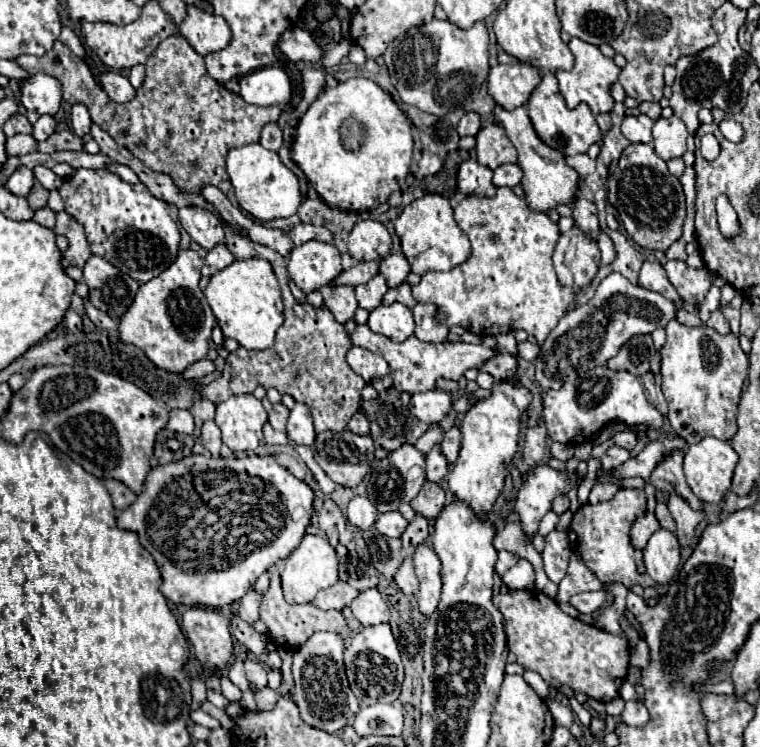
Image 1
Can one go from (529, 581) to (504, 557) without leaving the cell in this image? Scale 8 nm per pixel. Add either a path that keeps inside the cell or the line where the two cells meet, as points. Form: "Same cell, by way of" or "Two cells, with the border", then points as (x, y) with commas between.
Two cells, with the border (502, 577), (507, 573), (507, 570), (510, 570), (517, 563), (519, 557)

